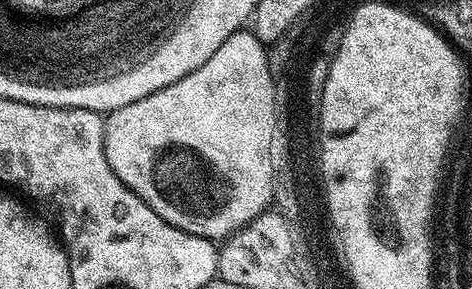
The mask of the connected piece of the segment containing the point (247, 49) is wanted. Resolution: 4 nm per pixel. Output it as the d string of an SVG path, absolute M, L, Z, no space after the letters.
M252 30L237 31L195 73L131 105L108 112L105 152L111 169L165 223L204 239L225 241L248 226L274 202L275 178L269 174L273 121L269 92L269 51Z

